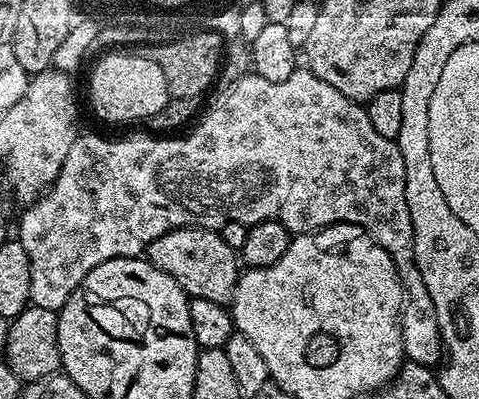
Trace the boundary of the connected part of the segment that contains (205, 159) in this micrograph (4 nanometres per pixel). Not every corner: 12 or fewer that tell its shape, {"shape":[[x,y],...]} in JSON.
{"shape":[[306,67],[193,133],[77,136],[20,217],[29,302],[171,229],[345,221],[394,259],[405,358],[446,341],[406,167]]}

